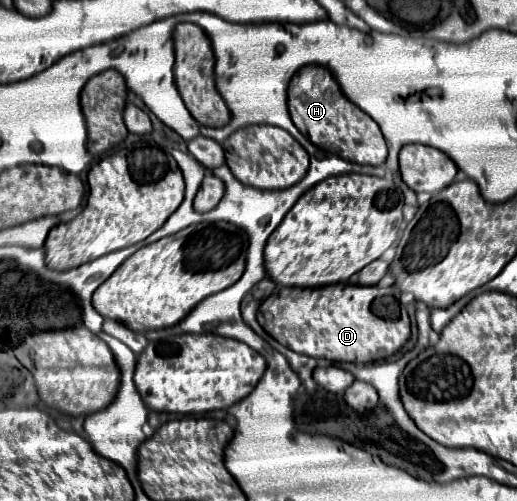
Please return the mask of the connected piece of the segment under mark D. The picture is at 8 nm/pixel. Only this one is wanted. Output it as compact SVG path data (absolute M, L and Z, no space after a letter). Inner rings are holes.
M335 283L331 287L279 287L261 303L257 321L273 339L293 349L295 353L309 355L315 359L329 359L329 361L371 363L371 361L387 359L393 353L397 353L405 345L411 333L409 321L387 321L371 311L371 305L379 295L383 295L379 287L363 287L363 285L345 287L345 283Z

